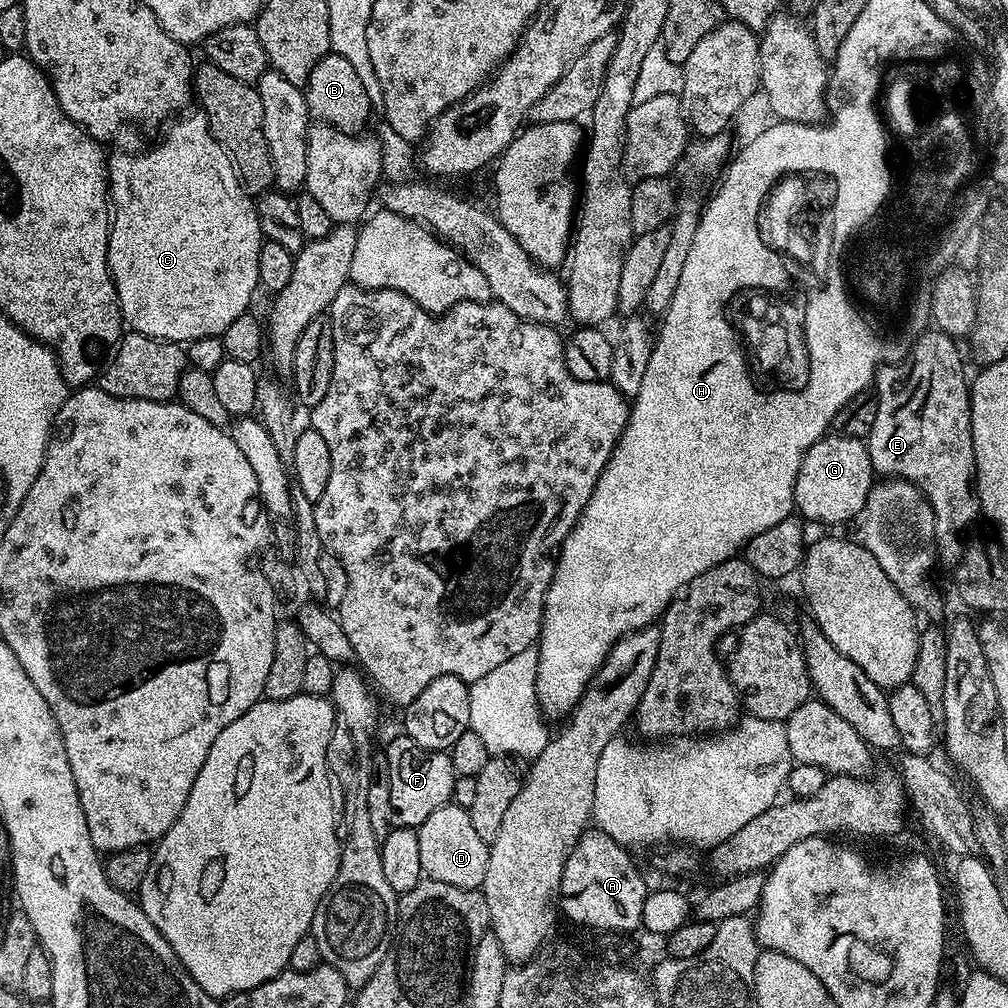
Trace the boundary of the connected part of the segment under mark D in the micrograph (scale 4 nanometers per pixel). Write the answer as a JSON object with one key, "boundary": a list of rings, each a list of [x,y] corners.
{"boundary":[[[449,802],[442,805],[426,822],[416,829],[418,834],[418,851],[422,860],[424,876],[429,880],[446,882],[446,886],[459,888],[483,889],[486,878],[486,862],[490,854],[486,842],[474,831],[474,822],[470,822],[467,808]]]}

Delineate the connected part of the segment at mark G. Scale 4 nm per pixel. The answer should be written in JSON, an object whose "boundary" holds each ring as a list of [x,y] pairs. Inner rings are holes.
{"boundary":[[[826,434],[802,458],[802,466],[798,466],[798,478],[794,486],[792,502],[795,511],[805,521],[813,520],[816,524],[844,524],[847,520],[855,521],[860,511],[866,506],[866,498],[870,494],[874,483],[874,473],[868,446],[864,440],[855,440],[849,436],[839,434]]]}

